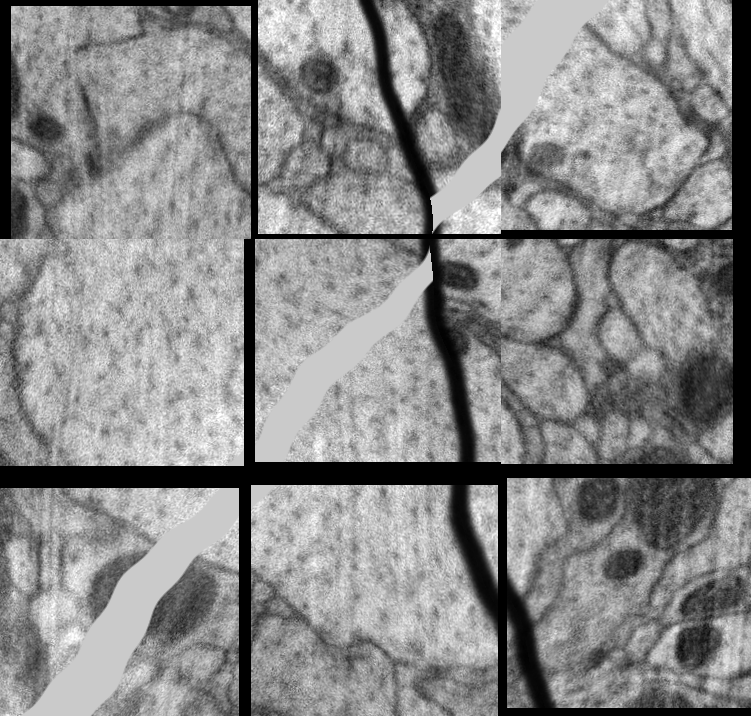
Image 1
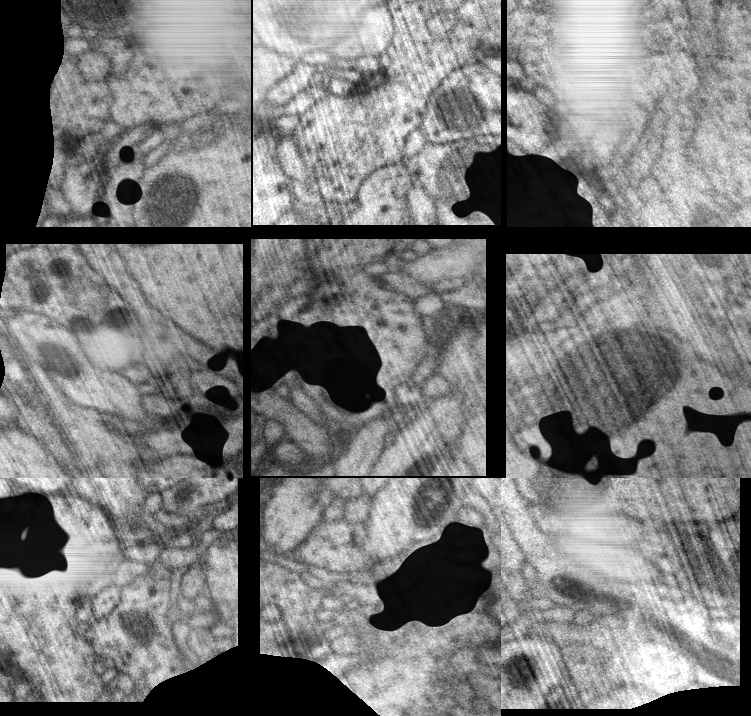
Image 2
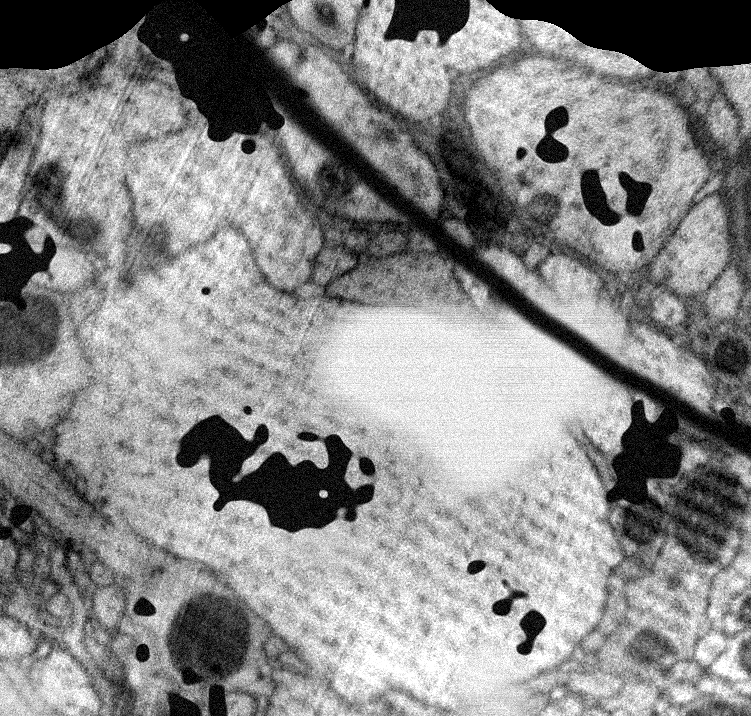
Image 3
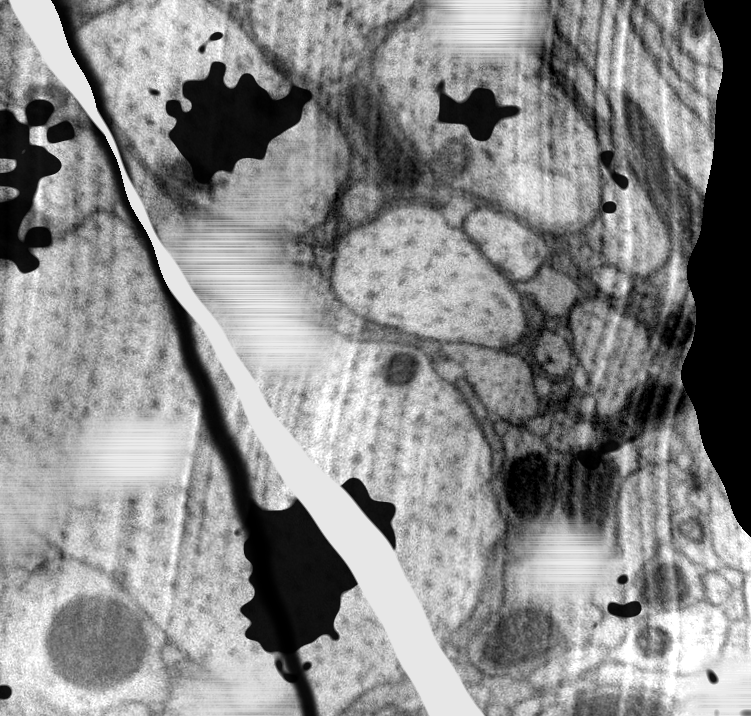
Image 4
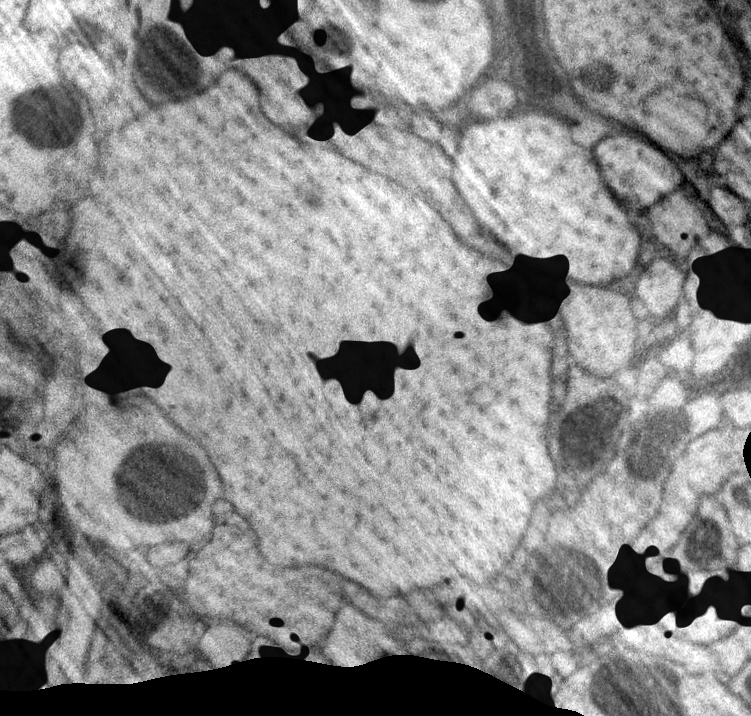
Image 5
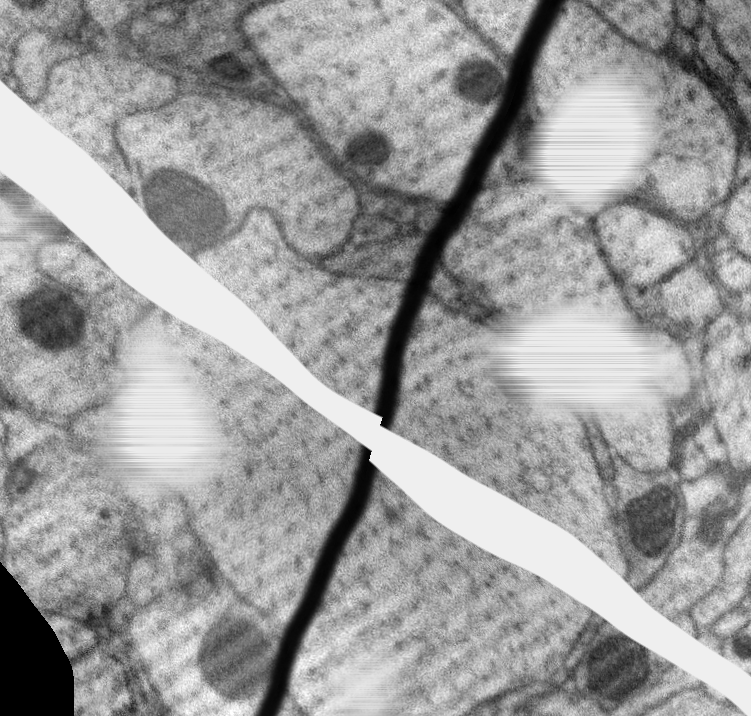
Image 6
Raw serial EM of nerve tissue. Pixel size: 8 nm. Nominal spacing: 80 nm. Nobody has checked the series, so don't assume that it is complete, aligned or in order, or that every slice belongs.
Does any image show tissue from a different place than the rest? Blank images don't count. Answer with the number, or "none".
2

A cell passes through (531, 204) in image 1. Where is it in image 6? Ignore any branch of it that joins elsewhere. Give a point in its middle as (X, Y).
(644, 246)

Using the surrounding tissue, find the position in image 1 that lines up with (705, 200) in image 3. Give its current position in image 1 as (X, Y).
(709, 168)

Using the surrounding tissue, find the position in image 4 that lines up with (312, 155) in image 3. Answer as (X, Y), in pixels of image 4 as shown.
(162, 151)

